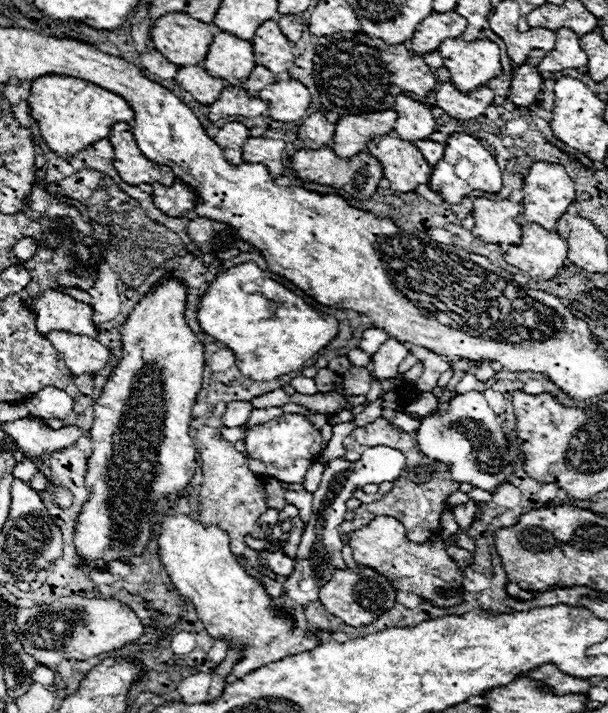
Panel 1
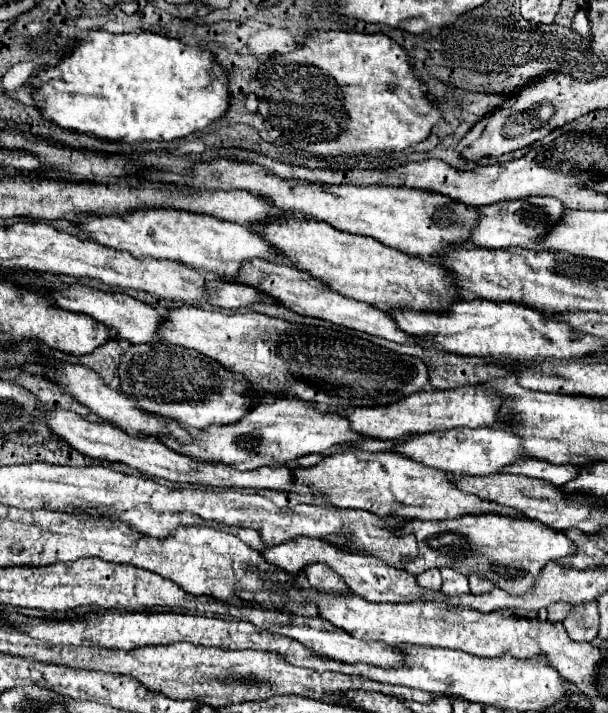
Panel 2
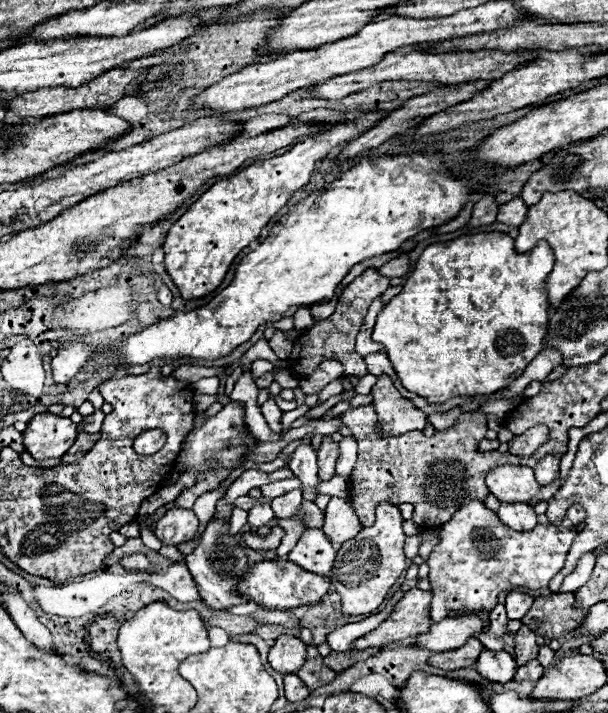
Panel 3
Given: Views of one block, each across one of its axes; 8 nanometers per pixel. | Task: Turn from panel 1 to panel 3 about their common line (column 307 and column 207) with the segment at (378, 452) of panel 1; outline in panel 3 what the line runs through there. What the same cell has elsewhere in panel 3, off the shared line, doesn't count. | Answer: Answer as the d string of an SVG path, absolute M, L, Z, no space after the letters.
M210 520L202 532L200 544L196 546L196 550L192 554L186 556L186 564L198 584L198 592L202 596L202 600L216 612L222 612L226 608L232 608L236 604L240 604L240 596L236 596L234 586L238 584L238 576L242 576L242 572L248 568L246 562L246 554L242 548L236 546L236 536L230 534L230 524L224 524L222 520Z

